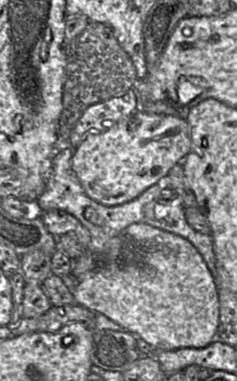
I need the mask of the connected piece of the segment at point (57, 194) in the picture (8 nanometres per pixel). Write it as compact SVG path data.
M73 148L63 149L55 156L52 169L47 178L46 189L37 199L41 211L63 210L75 218L87 228L92 237L109 239L120 233L132 223L145 223L166 232L178 235L188 240L200 253L207 268L211 272L214 281L216 276L215 253L211 234L202 234L194 230L186 221L185 207L179 195L172 199L161 198L162 189L154 184L139 196L123 204L106 206L100 204L87 196L77 176L71 167Z

